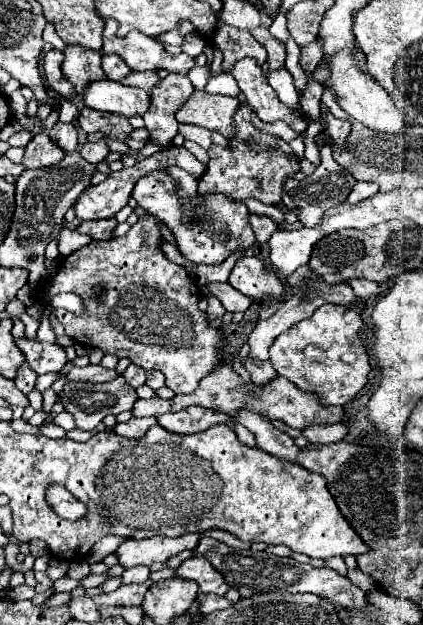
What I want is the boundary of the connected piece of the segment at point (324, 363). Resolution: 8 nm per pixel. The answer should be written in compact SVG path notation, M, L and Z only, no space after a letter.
M323 304L313 316L293 324L287 332L275 338L269 348L269 360L277 374L291 380L297 388L319 394L323 404L343 406L367 384L371 372L369 354L361 338L363 332L365 322L355 310L337 304Z

